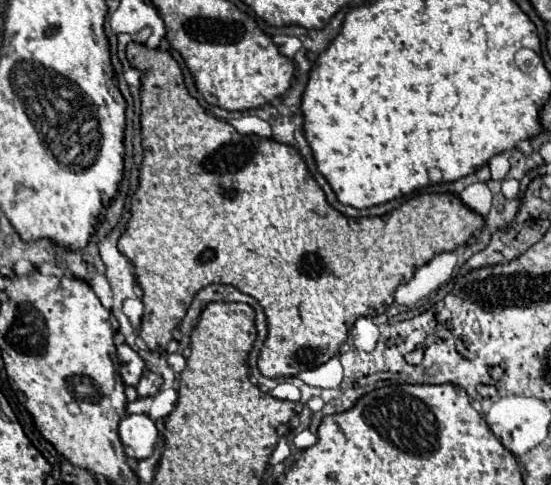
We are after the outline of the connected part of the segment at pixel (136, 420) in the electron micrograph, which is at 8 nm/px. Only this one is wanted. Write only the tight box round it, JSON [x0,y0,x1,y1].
[118,414,158,460]

